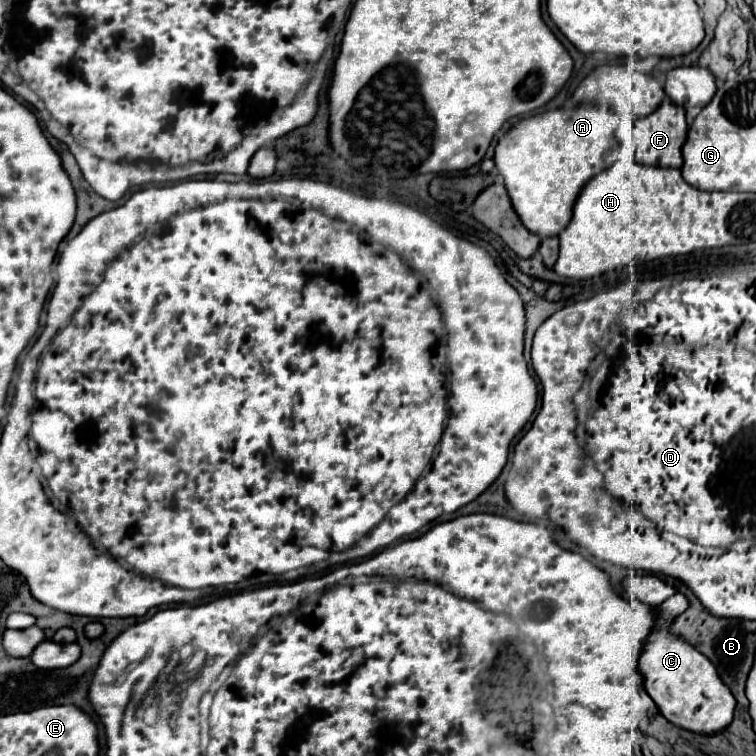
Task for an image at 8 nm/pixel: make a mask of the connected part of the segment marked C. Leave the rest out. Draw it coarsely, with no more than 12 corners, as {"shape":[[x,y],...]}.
{"shape":[[655,607],[645,689],[675,725],[723,731],[735,697],[715,665],[667,631],[687,609]]}

